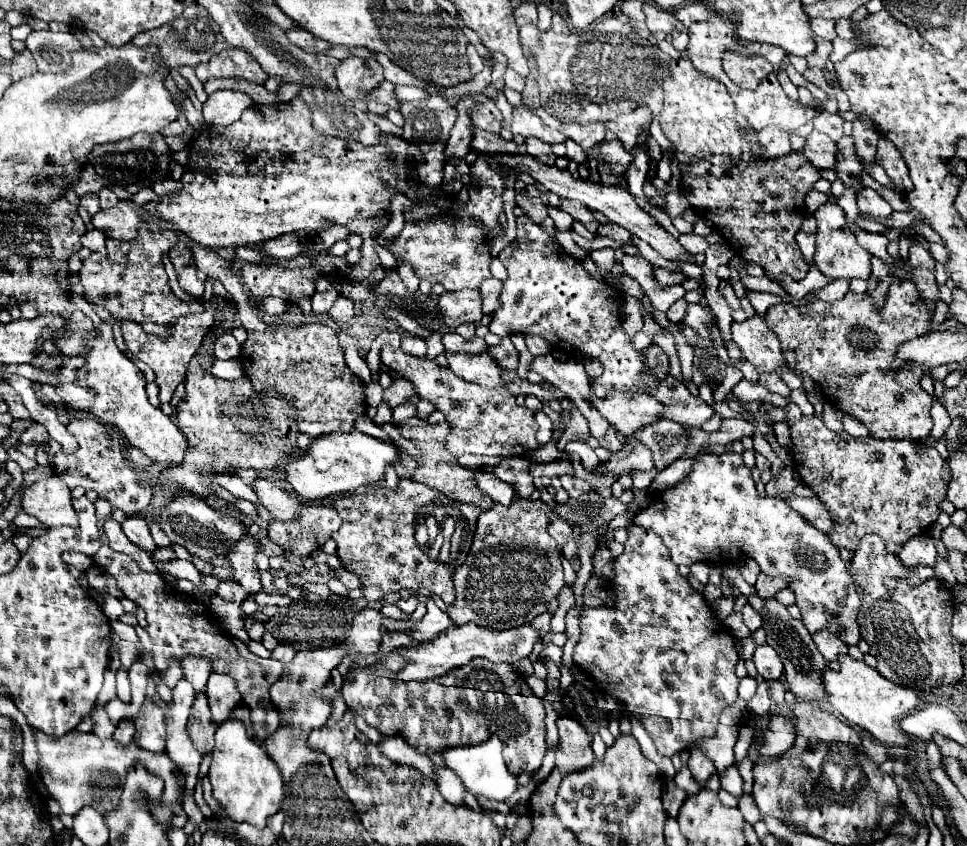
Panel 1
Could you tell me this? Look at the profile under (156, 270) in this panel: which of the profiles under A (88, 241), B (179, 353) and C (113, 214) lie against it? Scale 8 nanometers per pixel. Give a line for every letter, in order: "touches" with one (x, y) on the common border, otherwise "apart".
A: touches (101, 253)
B: touches (155, 334)
C: touches (129, 239)

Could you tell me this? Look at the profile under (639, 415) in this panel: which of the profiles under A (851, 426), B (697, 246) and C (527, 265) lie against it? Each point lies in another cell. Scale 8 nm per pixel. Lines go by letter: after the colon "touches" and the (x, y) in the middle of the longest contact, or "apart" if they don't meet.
A: apart
B: apart
C: touches (633, 393)

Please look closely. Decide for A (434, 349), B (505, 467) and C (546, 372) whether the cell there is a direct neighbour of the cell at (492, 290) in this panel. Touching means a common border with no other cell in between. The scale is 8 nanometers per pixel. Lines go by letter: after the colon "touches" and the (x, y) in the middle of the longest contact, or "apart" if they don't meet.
A: apart
B: apart
C: apart

